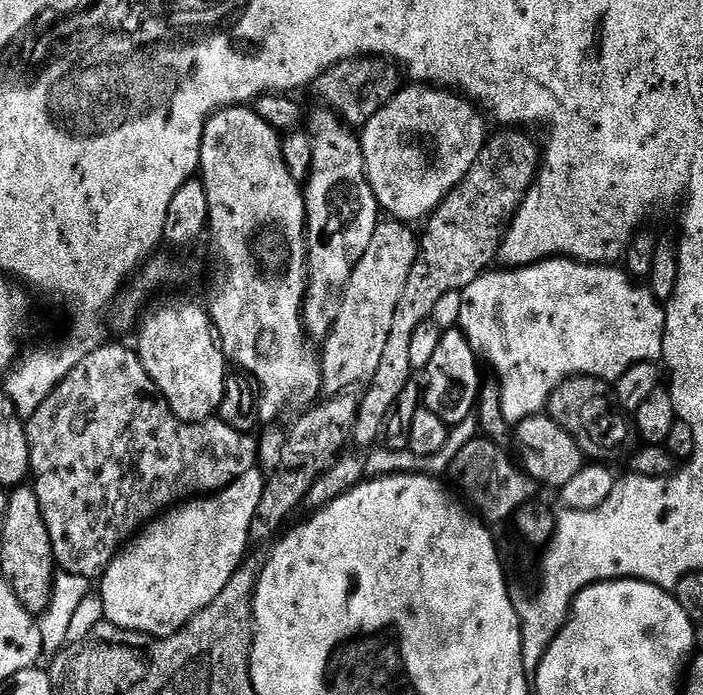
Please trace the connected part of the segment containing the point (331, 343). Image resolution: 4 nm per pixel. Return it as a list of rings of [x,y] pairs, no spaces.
[[[391,218],[385,221],[385,224],[384,221],[377,223],[374,238],[370,238],[370,246],[366,246],[364,257],[354,266],[339,297],[333,328],[322,341],[324,365],[321,368],[319,365],[318,372],[319,375],[320,372],[324,375],[329,393],[332,394],[351,389],[351,384],[362,379],[364,371],[366,376],[370,365],[379,357],[388,337],[398,298],[404,289],[412,263],[416,260],[417,233],[412,233],[407,223]]]

